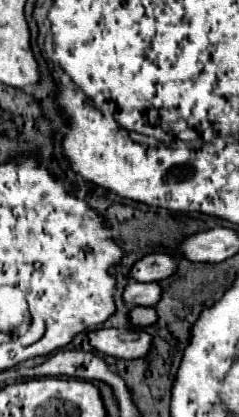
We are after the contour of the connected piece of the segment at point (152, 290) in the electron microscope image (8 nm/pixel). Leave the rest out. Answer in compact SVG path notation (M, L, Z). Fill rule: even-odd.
M133 281L125 287L123 299L125 303L131 305L145 305L145 307L155 307L155 303L159 303L159 295L161 295L161 287L159 283L139 283Z

